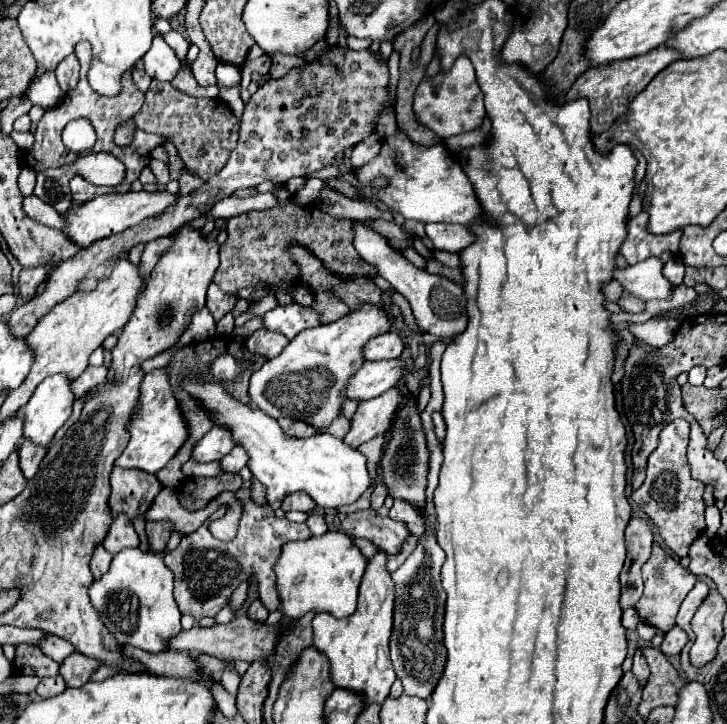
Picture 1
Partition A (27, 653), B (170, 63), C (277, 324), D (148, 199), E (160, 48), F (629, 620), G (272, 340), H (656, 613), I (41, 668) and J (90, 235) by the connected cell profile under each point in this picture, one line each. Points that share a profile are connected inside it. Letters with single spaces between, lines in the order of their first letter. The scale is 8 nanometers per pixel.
A I
B E
C
D J
F
G
H

